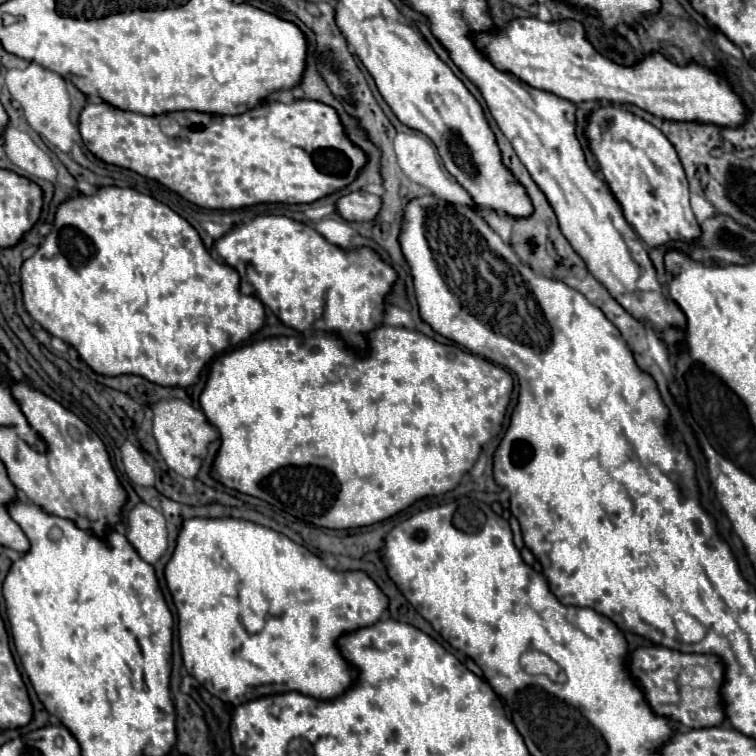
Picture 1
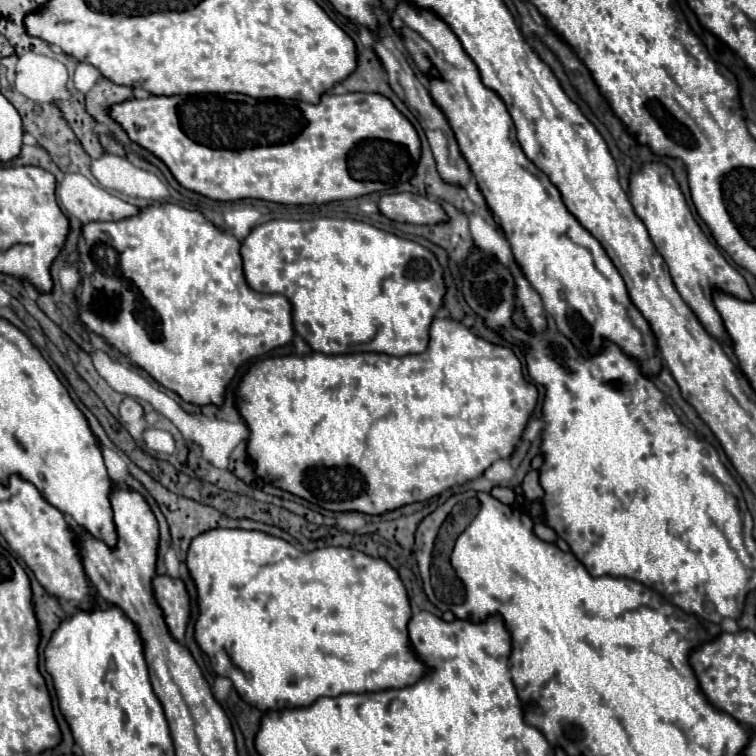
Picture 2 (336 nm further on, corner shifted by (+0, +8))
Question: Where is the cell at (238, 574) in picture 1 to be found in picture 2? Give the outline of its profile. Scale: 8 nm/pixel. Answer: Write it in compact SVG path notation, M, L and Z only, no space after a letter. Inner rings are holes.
M212 529L200 533L196 539L192 539L186 565L190 571L190 577L198 591L198 619L194 625L194 639L200 645L200 649L210 657L212 669L220 677L228 677L234 683L234 689L238 695L250 703L252 707L258 707L260 711L268 709L284 709L284 707L306 707L312 705L320 697L336 697L342 693L368 693L368 691L384 691L384 689L400 689L406 685L416 683L426 667L416 659L416 655L410 649L408 643L408 619L410 619L410 603L404 589L404 583L400 581L398 573L384 561L368 557L356 549L344 549L344 547L324 547L316 549L312 553L296 549L292 543L268 535L264 531L248 531L248 529Z

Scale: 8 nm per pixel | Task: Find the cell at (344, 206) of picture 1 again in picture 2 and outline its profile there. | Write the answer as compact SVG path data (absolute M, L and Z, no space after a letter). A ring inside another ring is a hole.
M388 193L378 201L378 209L392 221L400 223L416 223L416 225L432 225L446 219L444 209L424 195L414 193Z

